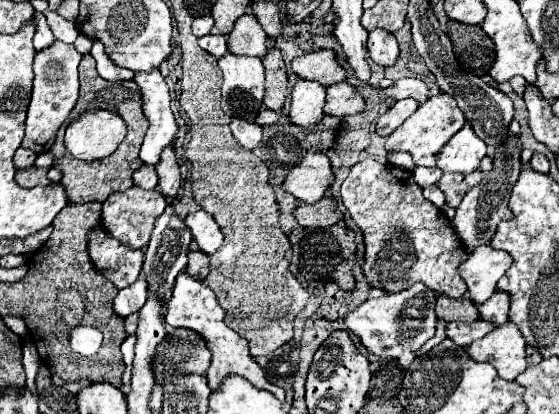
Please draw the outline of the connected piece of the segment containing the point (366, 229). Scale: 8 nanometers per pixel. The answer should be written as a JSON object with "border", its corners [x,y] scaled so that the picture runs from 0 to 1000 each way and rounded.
{"border":[[[653,382],[628,406],[610,444],[610,473],[621,512],[653,565],[649,662],[664,691],[714,705],[725,691],[757,681],[807,720],[825,720],[835,705],[835,686],[821,667],[821,638],[835,618],[832,594],[810,565],[807,531],[757,473],[735,415]]]}

